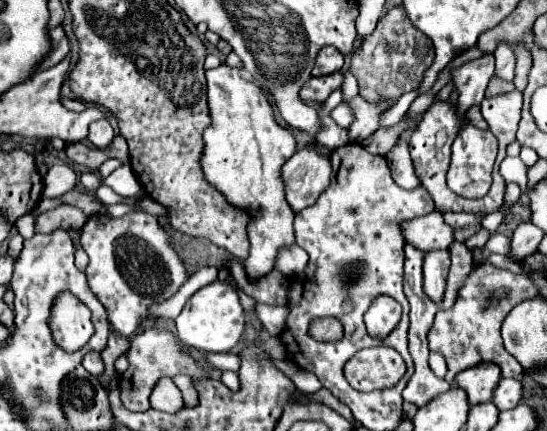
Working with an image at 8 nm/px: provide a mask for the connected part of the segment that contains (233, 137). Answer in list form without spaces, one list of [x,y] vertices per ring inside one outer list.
[[[221,64],[207,70],[207,90],[211,128],[203,134],[205,148],[201,156],[201,170],[205,180],[215,186],[233,208],[247,212],[247,236],[251,248],[243,266],[247,278],[257,282],[275,268],[277,256],[283,248],[295,246],[295,214],[285,202],[279,172],[285,160],[289,160],[299,148],[293,132],[275,122],[273,108],[263,90],[253,80],[245,80],[239,68]]]

